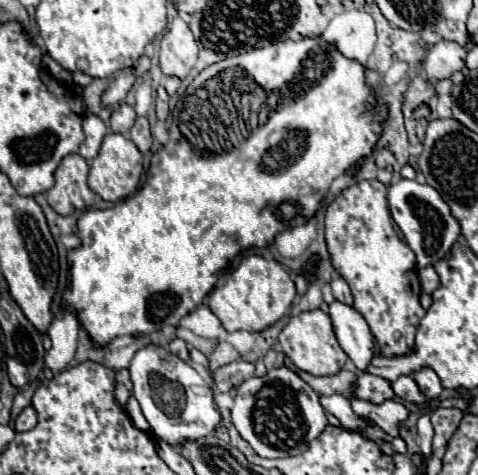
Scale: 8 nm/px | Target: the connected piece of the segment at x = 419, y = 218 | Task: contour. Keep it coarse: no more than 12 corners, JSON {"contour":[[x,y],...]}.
{"contour":[[400,178],[386,200],[418,268],[442,260],[460,224],[432,186]]}

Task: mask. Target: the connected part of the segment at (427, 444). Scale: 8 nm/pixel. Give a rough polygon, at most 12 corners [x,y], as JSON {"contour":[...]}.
{"contour":[[420,416],[420,452],[430,458],[432,436],[430,416]]}

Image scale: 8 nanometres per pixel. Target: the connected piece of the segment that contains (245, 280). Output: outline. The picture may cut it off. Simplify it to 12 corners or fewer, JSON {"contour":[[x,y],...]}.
{"contour":[[246,256],[208,306],[228,332],[262,332],[296,288],[276,260]]}

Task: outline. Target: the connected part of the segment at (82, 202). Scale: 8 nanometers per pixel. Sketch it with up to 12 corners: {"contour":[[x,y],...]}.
{"contour":[[68,154],[46,198],[68,216],[94,204],[88,162]]}

